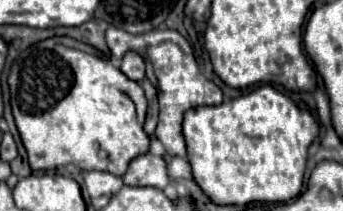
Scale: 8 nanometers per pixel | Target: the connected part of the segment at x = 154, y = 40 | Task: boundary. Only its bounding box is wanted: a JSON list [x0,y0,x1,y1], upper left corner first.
[105,27,223,157]

